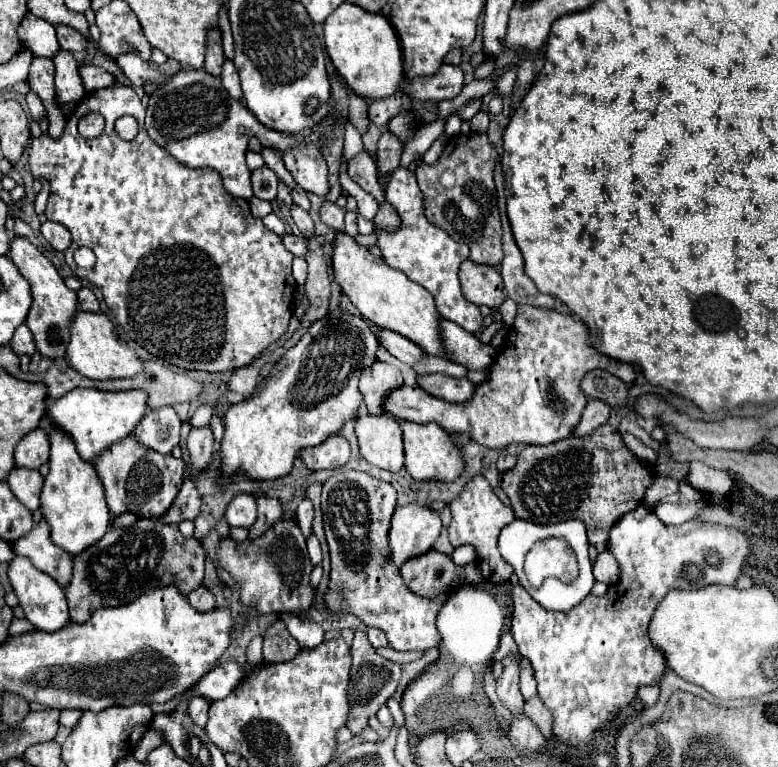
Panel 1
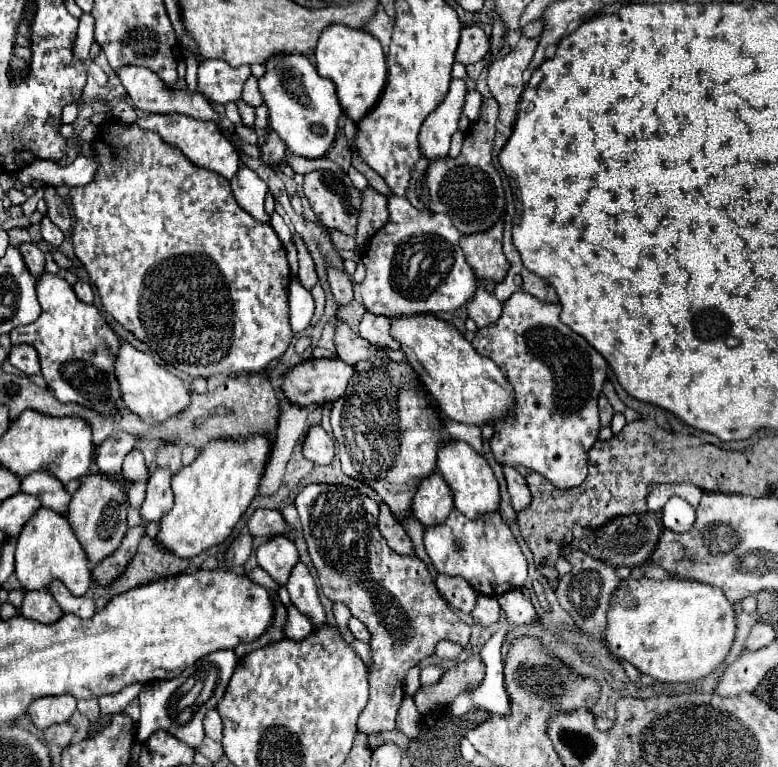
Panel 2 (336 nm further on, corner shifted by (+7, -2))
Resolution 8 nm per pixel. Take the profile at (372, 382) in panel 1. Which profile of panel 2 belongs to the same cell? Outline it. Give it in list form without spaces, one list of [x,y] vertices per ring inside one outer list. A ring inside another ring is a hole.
[[[365,312],[363,320],[359,324],[359,334],[371,342],[371,344],[385,344],[393,350],[399,350],[399,342],[391,336],[391,318],[381,316],[381,314],[371,314]]]

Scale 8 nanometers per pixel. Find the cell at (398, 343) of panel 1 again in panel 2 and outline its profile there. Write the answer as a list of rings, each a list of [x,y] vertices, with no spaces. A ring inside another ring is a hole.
[[[329,266],[327,268],[327,276],[329,276],[329,286],[331,286],[331,292],[337,300],[337,304],[345,306],[353,300],[353,284],[351,284],[351,276],[345,274],[345,272],[339,272],[337,268]]]

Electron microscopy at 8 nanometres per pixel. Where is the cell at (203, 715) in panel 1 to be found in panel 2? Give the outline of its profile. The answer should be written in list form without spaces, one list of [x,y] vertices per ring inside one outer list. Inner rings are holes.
[[[211,710],[207,716],[205,716],[205,734],[209,738],[213,738],[215,742],[221,740],[221,730],[223,730],[223,724],[221,724],[221,716],[217,710]]]

